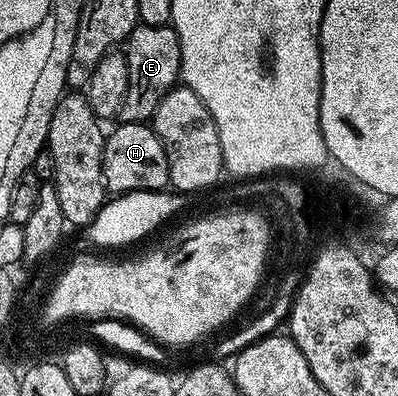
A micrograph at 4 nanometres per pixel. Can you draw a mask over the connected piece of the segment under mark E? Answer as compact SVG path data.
M137 26L131 30L125 44L128 63L128 88L117 116L119 123L147 123L153 116L161 97L180 82L181 45L174 27Z

